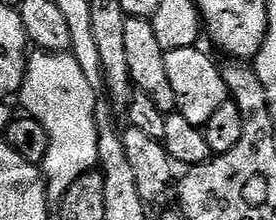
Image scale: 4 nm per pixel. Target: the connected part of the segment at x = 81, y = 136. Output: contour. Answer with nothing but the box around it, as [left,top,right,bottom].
[16,50,100,202]

